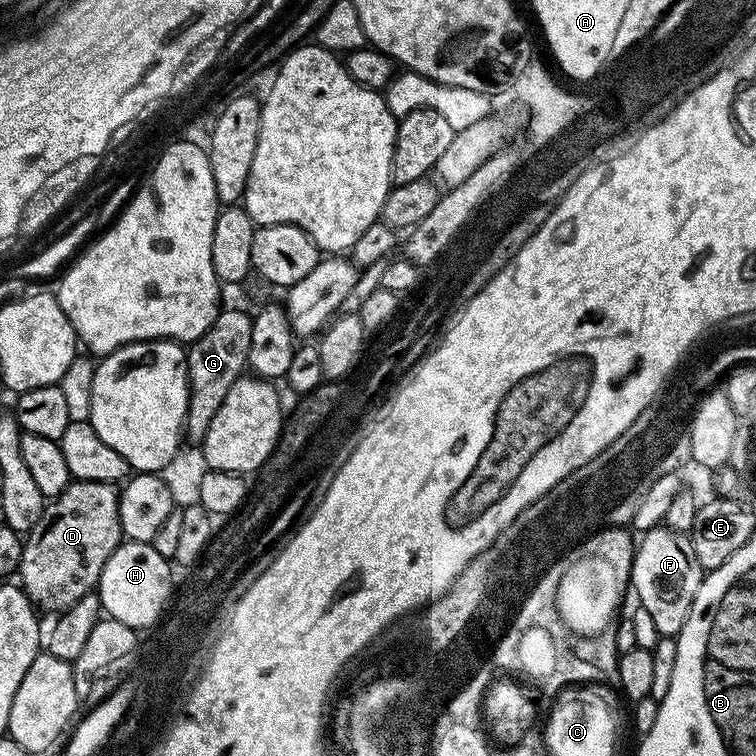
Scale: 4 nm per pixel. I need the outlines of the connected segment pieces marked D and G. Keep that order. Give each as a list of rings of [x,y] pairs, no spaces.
[[[73,480],[62,494],[45,503],[42,518],[38,518],[31,532],[23,537],[24,549],[18,573],[25,594],[41,613],[64,612],[99,585],[110,554],[114,554],[124,536],[119,505],[116,484],[89,480]]]
[[[225,307],[214,318],[210,330],[187,345],[188,357],[188,413],[184,419],[184,432],[196,442],[206,438],[206,430],[210,430],[210,422],[214,422],[214,414],[222,406],[230,386],[239,376],[245,375],[250,354],[250,338],[252,337],[252,316],[240,308]]]

